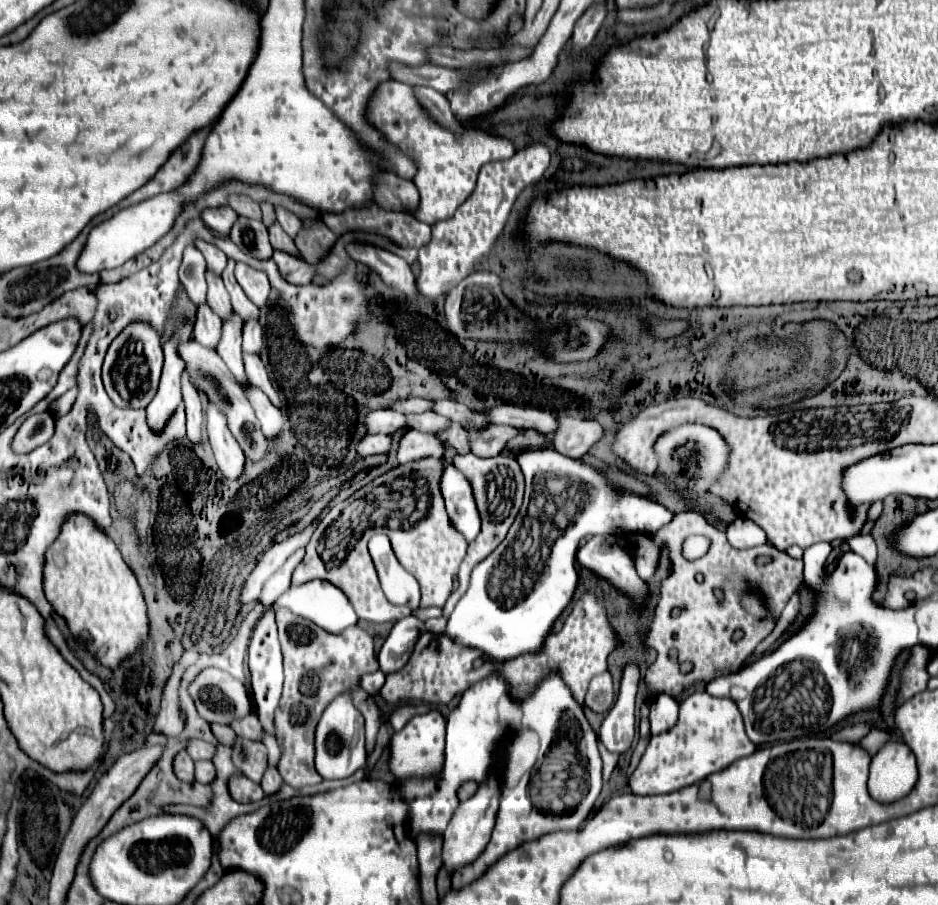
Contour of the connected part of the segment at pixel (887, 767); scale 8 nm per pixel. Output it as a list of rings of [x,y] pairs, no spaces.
[[[887,740],[877,754],[871,756],[871,768],[869,768],[869,794],[877,802],[895,802],[911,792],[911,788],[917,782],[917,764],[915,756],[911,754],[909,746],[905,742],[893,742]]]

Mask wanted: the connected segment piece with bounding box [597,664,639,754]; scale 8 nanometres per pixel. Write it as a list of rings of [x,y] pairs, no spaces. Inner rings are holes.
[[[635,664],[627,666],[623,672],[621,680],[621,690],[617,696],[615,706],[609,710],[607,718],[603,720],[597,738],[599,742],[611,750],[623,754],[635,736],[635,694],[637,694],[637,684],[639,684],[639,670]]]

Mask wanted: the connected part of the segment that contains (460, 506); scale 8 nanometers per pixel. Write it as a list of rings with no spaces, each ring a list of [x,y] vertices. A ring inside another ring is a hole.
[[[445,444],[443,458],[447,466],[441,474],[439,490],[445,500],[445,508],[447,508],[451,526],[467,542],[471,542],[479,534],[479,514],[475,510],[475,502],[471,498],[471,486],[467,486],[467,478],[463,478],[463,474],[459,474],[457,470],[451,470],[451,466],[449,466],[455,455],[457,455],[456,450]]]

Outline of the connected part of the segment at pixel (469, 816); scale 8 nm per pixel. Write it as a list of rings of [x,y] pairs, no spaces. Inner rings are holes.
[[[493,770],[491,776],[487,778],[485,784],[479,786],[479,790],[475,792],[475,796],[463,804],[459,804],[455,816],[451,818],[445,834],[443,834],[443,866],[447,868],[449,874],[461,870],[463,866],[473,864],[481,852],[485,850],[489,838],[491,838],[491,830],[495,826],[495,814],[499,808],[499,778],[497,772]]]

